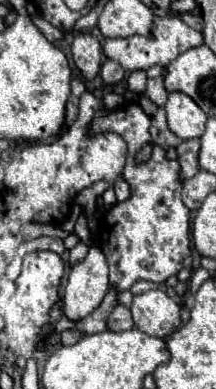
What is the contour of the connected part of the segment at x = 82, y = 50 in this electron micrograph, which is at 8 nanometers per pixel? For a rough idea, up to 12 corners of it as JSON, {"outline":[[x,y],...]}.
{"outline":[[90,33],[76,35],[72,59],[86,79],[102,65],[102,47]]}

